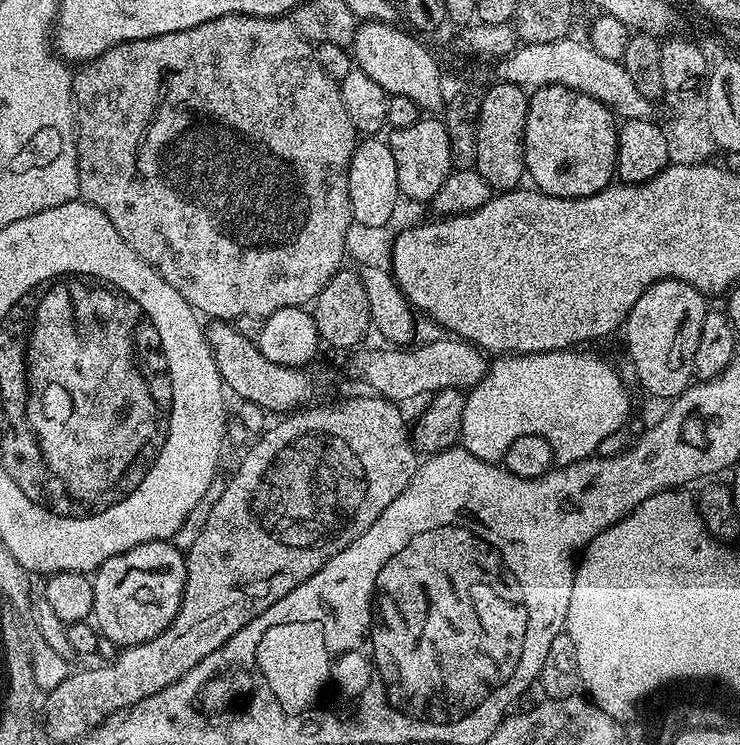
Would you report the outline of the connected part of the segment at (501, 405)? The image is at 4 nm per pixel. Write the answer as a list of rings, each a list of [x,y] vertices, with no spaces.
[[[565,350],[562,352],[535,352],[518,356],[515,354],[504,354],[499,358],[493,359],[488,365],[488,370],[484,377],[474,385],[464,398],[464,409],[462,410],[462,426],[465,430],[471,428],[492,428],[492,436],[496,440],[501,440],[501,445],[507,446],[514,442],[514,438],[519,436],[541,436],[550,442],[552,454],[557,465],[563,466],[573,464],[579,460],[586,460],[589,456],[599,453],[602,438],[607,438],[609,434],[621,431],[625,427],[624,423],[628,420],[628,411],[632,408],[632,400],[628,397],[628,388],[620,381],[620,376],[604,360],[599,360],[596,356],[584,352],[588,350]]]

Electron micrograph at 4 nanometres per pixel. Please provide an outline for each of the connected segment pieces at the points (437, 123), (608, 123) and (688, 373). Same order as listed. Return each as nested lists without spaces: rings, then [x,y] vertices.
[[[422,118],[414,126],[393,128],[386,136],[390,154],[394,154],[394,167],[398,169],[398,186],[400,195],[407,200],[424,200],[430,202],[442,190],[442,182],[452,171],[452,151],[450,134],[446,134],[443,119],[428,120]]]
[[[561,84],[537,88],[528,97],[524,135],[524,171],[539,191],[558,198],[582,198],[600,192],[616,176],[618,120],[608,107]]]
[[[659,280],[644,291],[642,298],[634,302],[622,335],[632,359],[632,368],[640,384],[652,396],[671,401],[693,383],[692,359],[698,350],[698,337],[702,334],[702,322],[710,310],[704,305],[705,293],[681,280]]]

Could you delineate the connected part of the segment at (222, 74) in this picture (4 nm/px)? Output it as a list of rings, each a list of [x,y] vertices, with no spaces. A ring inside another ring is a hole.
[[[223,16],[214,18],[210,22],[202,22],[202,26],[190,26],[190,30],[178,30],[170,34],[162,34],[145,40],[131,40],[129,44],[119,44],[110,50],[106,50],[97,56],[95,60],[87,61],[81,72],[77,71],[72,77],[72,99],[76,105],[76,153],[78,154],[78,186],[80,187],[79,199],[85,204],[93,204],[100,208],[110,222],[114,222],[114,230],[122,234],[126,246],[134,250],[152,267],[182,298],[186,298],[188,305],[196,309],[201,317],[212,320],[227,320],[234,322],[242,314],[254,314],[267,318],[283,308],[304,308],[315,301],[317,294],[324,289],[326,282],[338,271],[341,271],[340,264],[346,260],[346,230],[353,222],[352,211],[350,210],[350,190],[348,189],[348,171],[352,155],[358,143],[358,133],[355,126],[346,118],[346,106],[342,106],[342,94],[339,83],[318,66],[318,58],[312,41],[307,40],[293,26],[291,19],[284,16]]]

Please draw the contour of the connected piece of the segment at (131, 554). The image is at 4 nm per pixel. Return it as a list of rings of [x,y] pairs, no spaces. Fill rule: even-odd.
[[[167,540],[140,544],[102,562],[92,580],[92,616],[101,637],[107,643],[129,648],[162,634],[180,609],[187,569],[185,553]]]

